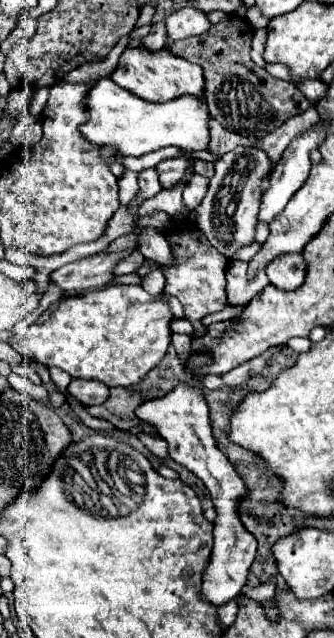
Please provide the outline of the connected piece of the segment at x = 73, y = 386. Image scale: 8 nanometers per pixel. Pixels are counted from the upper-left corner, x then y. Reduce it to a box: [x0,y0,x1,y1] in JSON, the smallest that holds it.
[68,380,110,406]

